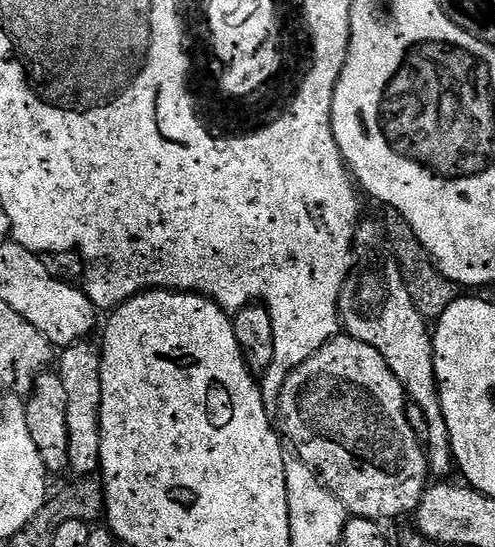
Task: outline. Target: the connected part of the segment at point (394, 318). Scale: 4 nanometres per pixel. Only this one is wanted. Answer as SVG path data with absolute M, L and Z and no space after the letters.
M362 222L354 232L354 250L350 253L350 272L346 276L342 293L338 299L340 328L345 335L352 337L353 340L359 340L375 348L384 358L384 362L388 362L392 374L396 374L400 386L406 391L409 403L420 406L420 410L424 410L424 418L428 418L428 434L424 437L428 468L433 475L435 472L438 478L446 478L449 477L446 475L450 471L452 473L455 471L456 465L450 449L448 426L444 422L444 414L438 397L438 383L434 374L432 332L428 327L428 321L418 313L412 302L410 292L406 289L406 283L402 277L402 270L398 267L398 261L392 255L387 241L383 239L375 225L374 228L366 222Z

